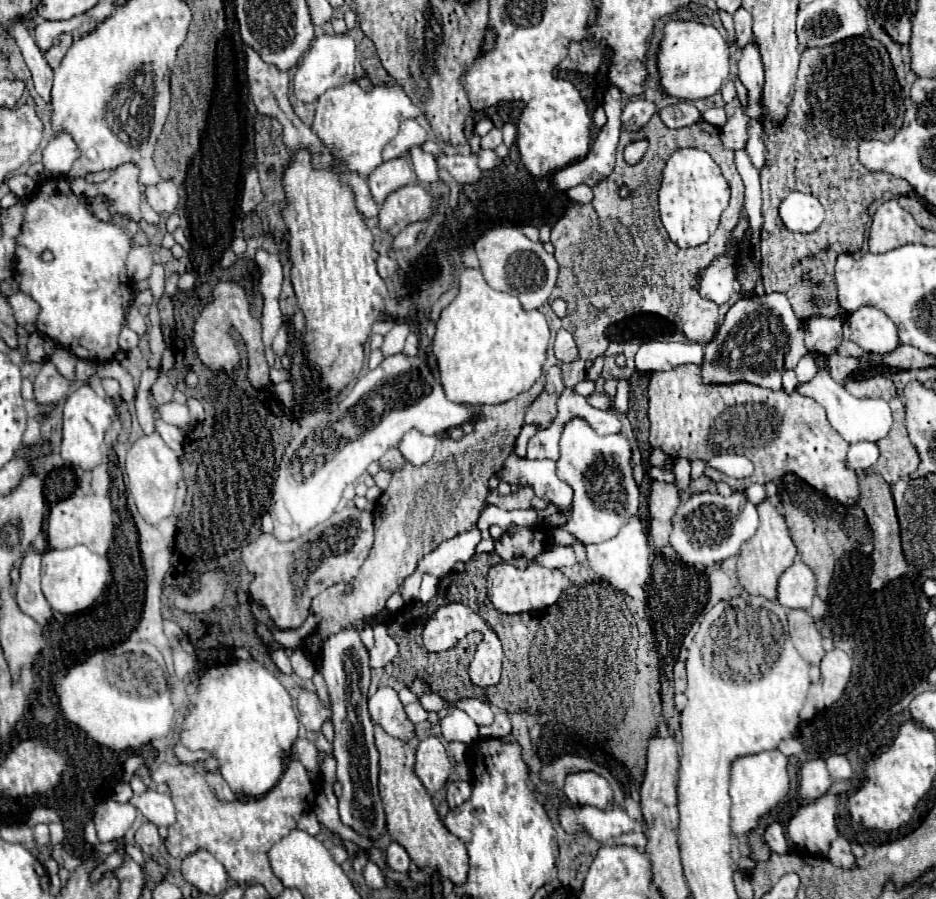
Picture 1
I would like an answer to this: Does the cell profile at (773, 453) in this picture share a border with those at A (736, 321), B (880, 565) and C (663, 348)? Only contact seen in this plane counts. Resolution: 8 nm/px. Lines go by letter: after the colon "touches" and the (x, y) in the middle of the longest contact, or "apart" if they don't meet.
A: touches (731, 383)
B: touches (858, 489)
C: touches (676, 366)

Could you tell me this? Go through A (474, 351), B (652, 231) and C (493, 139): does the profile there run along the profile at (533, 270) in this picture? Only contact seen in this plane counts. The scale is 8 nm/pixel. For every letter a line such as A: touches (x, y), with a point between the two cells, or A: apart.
A: touches (505, 291)
B: touches (556, 280)
C: apart

